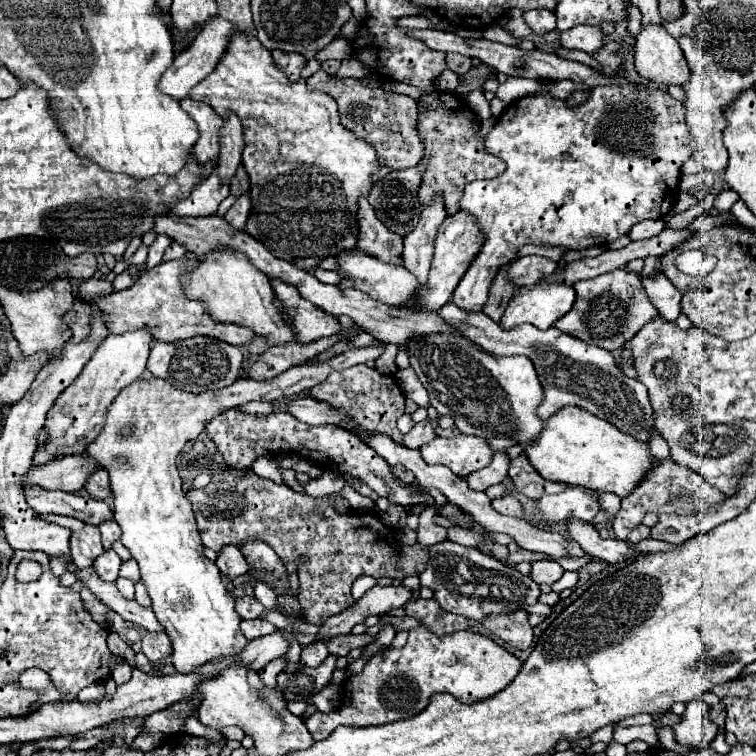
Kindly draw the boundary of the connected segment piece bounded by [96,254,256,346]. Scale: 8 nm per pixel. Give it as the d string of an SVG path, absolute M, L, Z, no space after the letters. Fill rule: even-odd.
M188 254L180 260L170 260L170 262L162 262L158 264L158 268L152 268L150 272L144 272L134 286L114 292L110 296L104 296L102 300L96 298L98 310L108 314L106 324L110 324L110 332L112 334L122 334L128 330L136 330L142 326L150 326L152 334L156 340L164 340L164 342L174 342L174 340L182 340L182 338L192 338L192 336L212 336L218 340L224 340L228 344L234 346L248 346L256 334L240 324L230 324L230 322L218 322L214 320L202 300L190 300L184 294L180 276L182 272L190 272L192 268L196 268L200 264L200 258L194 254Z

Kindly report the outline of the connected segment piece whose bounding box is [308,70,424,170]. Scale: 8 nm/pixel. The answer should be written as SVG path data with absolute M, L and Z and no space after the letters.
M324 70L312 74L308 78L308 86L314 90L328 92L336 100L342 124L350 128L356 136L366 138L376 148L380 164L390 166L394 170L404 170L416 166L418 160L424 156L424 144L416 128L418 104L410 96L404 94L386 96L380 86L364 84L358 78L336 78L332 74L326 74Z

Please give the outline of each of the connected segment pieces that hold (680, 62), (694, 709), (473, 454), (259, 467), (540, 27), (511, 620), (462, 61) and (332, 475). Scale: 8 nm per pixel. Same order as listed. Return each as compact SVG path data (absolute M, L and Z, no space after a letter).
M646 24L634 40L634 64L640 76L656 84L682 84L690 76L690 68L678 42L664 30L662 24Z
M700 700L690 702L682 720L672 726L676 742L682 746L688 746L690 750L710 748L712 740L718 734L718 726L710 720L708 712L710 712L708 704Z
M436 436L430 444L420 448L422 458L428 464L448 466L458 476L468 476L490 464L492 448L480 436Z
M260 458L260 460L256 460L256 462L252 464L252 470L254 470L260 478L270 478L270 480L274 480L274 482L278 482L278 484L284 482L284 480L282 480L283 470L278 466L278 462L272 460L272 458Z
M530 10L524 12L524 20L528 22L528 26L536 32L536 34L544 34L556 28L556 16L554 12L546 12L546 10Z
M518 610L514 614L490 616L488 620L484 620L484 626L514 648L526 650L532 644L532 626L528 624L528 612L524 610Z
M446 54L446 64L456 74L466 74L472 68L472 60L464 54Z
M322 472L318 478L312 478L308 484L304 484L304 492L314 496L314 498L322 498L328 494L336 494L344 488L346 480L336 474L336 472Z

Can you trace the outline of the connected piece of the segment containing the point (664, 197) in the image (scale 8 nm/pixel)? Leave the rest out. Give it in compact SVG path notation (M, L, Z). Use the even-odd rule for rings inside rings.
M626 82L626 84L618 84L618 86L598 86L598 88L592 88L592 94L588 96L588 100L582 106L578 106L578 108L568 108L564 104L564 100L554 100L546 92L548 92L548 88L544 84L536 94L512 102L502 112L502 116L498 118L496 126L486 136L486 152L492 154L492 156L498 156L500 160L504 160L508 168L506 168L504 174L500 174L500 176L496 176L492 180L474 180L474 182L466 184L466 188L462 192L460 210L464 210L466 214L470 214L476 220L476 224L478 224L478 228L482 232L482 238L484 238L478 256L472 260L470 268L462 276L462 280L456 286L454 296L452 296L452 302L456 306L464 308L464 310L474 310L474 312L482 310L482 306L488 300L488 288L490 288L492 278L496 276L496 272L498 272L498 268L502 264L510 262L516 256L516 252L518 252L520 246L524 246L524 244L550 244L550 246L564 246L564 248L572 248L572 250L580 250L584 246L604 246L604 244L616 240L618 236L628 234L630 228L634 224L642 222L642 220L666 216L672 210L672 206L674 206L674 202L678 198L680 168L692 156L692 152L696 150L696 142L692 140L692 134L690 134L688 124L686 124L682 102L678 102L676 98L672 98L662 88L648 86L648 84L636 84L636 82Z

